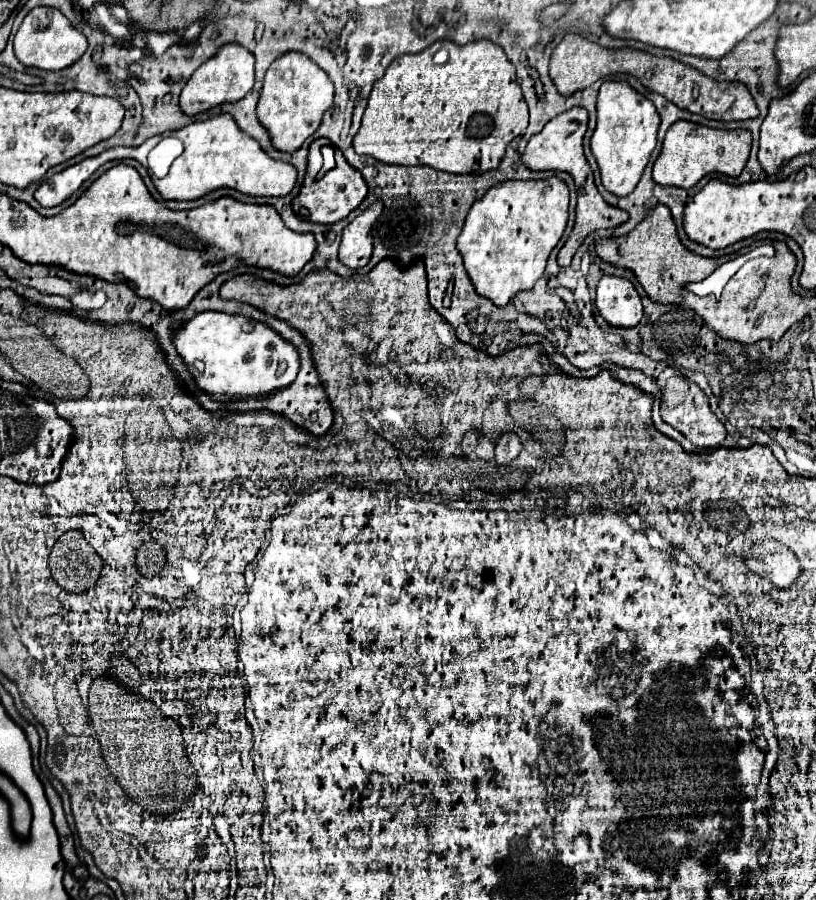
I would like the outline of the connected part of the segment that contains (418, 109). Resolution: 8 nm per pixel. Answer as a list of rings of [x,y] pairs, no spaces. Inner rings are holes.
[[[443,39],[421,53],[393,59],[385,75],[373,85],[361,129],[353,139],[353,147],[359,155],[369,155],[391,165],[429,165],[447,173],[485,173],[499,165],[507,143],[525,133],[527,121],[527,103],[515,81],[515,67],[499,45],[487,39],[467,45]],[[441,47],[447,49],[449,59],[447,63],[437,65],[433,63],[433,55]]]

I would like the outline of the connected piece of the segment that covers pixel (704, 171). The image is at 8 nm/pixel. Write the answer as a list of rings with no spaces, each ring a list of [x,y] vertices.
[[[677,121],[669,127],[661,155],[653,165],[653,181],[663,187],[693,187],[709,173],[737,177],[751,151],[751,133],[747,129],[711,129],[691,121]]]

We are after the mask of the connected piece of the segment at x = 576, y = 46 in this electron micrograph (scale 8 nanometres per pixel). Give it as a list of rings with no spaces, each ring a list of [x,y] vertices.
[[[567,33],[563,41],[553,49],[551,63],[549,63],[549,75],[561,95],[573,95],[575,91],[585,89],[611,73],[629,73],[637,77],[647,89],[673,101],[679,109],[699,113],[707,119],[741,121],[759,115],[759,109],[749,89],[743,83],[713,81],[711,77],[699,73],[695,67],[683,65],[671,57],[655,57],[651,53],[629,49],[629,47],[607,49],[595,41],[589,41],[587,37],[581,37],[579,33]]]

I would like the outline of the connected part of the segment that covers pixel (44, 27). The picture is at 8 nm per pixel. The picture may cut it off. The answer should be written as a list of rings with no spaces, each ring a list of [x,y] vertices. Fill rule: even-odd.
[[[37,7],[27,13],[19,31],[15,33],[15,55],[25,67],[37,67],[45,71],[57,71],[73,65],[87,49],[87,39],[81,31],[77,31],[69,19],[51,7]]]

